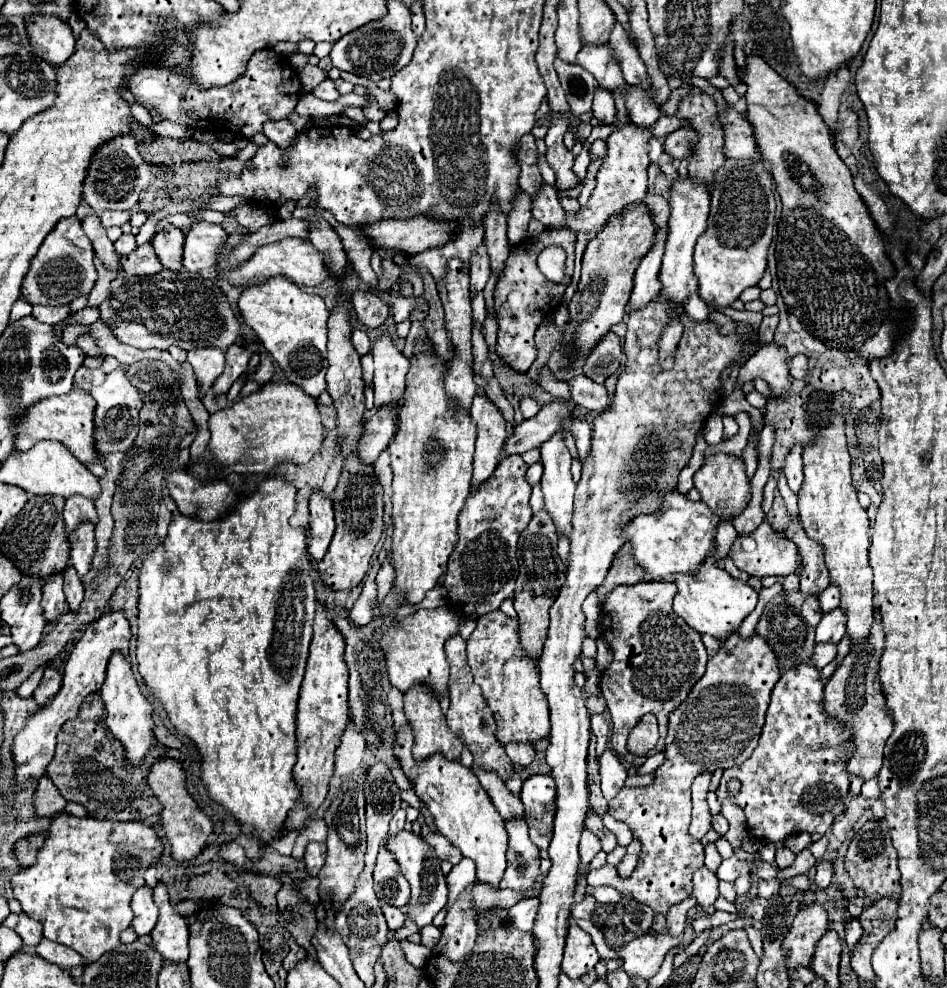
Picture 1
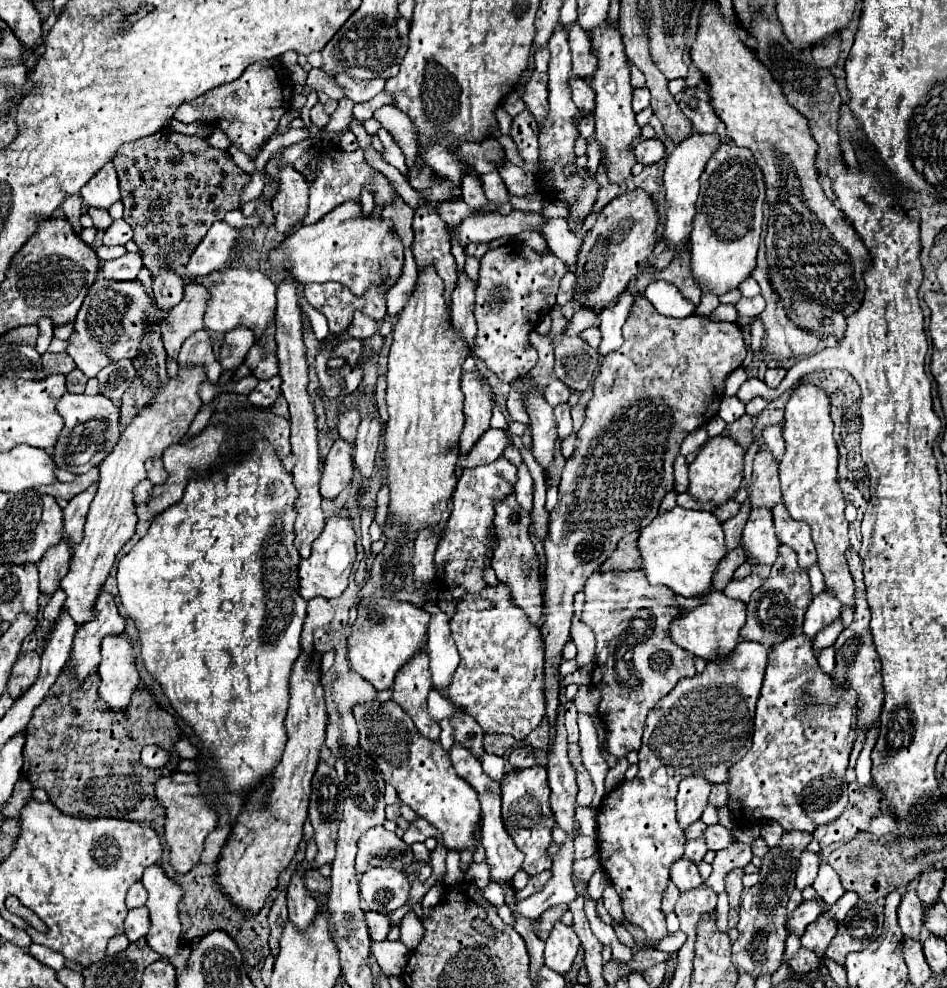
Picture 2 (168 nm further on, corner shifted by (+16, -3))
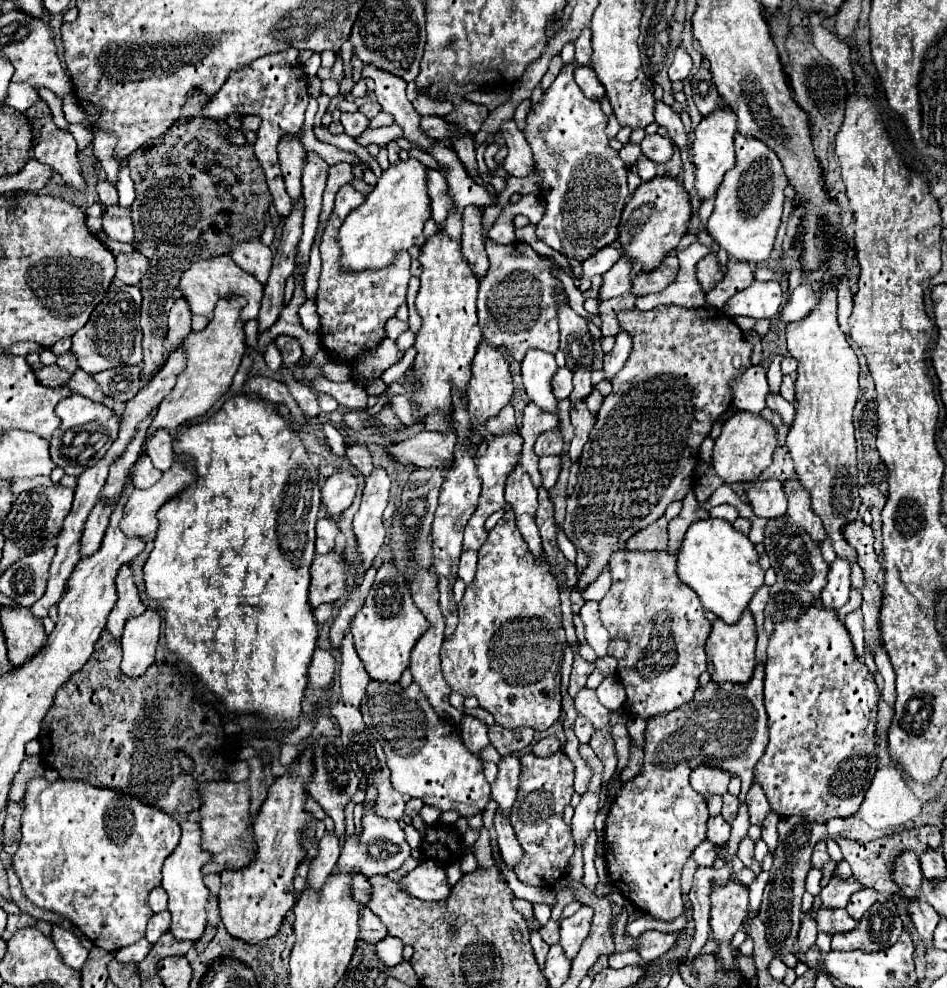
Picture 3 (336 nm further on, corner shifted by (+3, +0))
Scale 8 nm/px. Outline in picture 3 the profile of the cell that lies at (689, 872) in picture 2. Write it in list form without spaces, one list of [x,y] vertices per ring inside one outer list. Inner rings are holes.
[[[703,840],[691,854],[691,858],[697,862],[697,866],[713,866],[717,856],[717,848],[713,848],[713,844],[709,844],[709,840]]]

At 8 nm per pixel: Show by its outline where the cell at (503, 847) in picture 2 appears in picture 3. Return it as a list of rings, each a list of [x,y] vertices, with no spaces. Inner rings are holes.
[[[515,754],[503,756],[499,766],[499,776],[491,784],[491,798],[497,802],[501,814],[509,818],[511,806],[517,798],[517,776],[519,776],[519,758]]]

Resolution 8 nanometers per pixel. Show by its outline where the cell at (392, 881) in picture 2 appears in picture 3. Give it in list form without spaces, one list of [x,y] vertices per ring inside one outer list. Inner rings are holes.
[[[423,860],[411,872],[407,872],[399,882],[401,890],[419,898],[419,900],[445,900],[449,896],[449,882],[445,874],[445,866],[437,860]]]

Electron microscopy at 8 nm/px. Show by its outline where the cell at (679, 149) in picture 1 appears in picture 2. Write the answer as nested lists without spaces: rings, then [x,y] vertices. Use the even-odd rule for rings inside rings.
[[[656,137],[648,139],[648,141],[640,141],[634,149],[634,155],[636,155],[636,161],[642,165],[658,163],[664,157],[664,145]]]

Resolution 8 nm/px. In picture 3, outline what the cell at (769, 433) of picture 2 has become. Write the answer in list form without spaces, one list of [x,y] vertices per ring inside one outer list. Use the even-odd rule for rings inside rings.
[[[769,394],[769,396],[767,396],[767,406],[783,418],[783,424],[787,424],[787,426],[793,424],[795,408],[793,408],[785,398],[781,398],[779,394]]]

